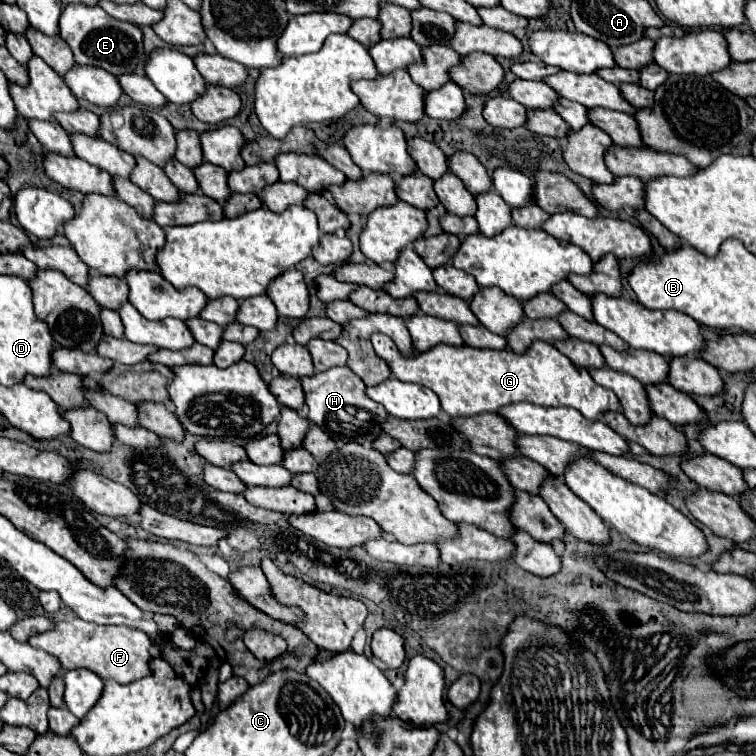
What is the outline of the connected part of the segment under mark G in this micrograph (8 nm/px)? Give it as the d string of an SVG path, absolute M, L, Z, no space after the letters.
M375 332L371 336L371 342L377 356L389 364L391 374L397 380L415 382L431 388L439 396L441 408L449 416L475 416L483 412L497 412L501 406L513 402L571 406L589 420L597 420L607 410L621 410L617 396L611 390L595 384L587 368L573 364L553 344L547 344L543 340L535 340L523 354L515 354L511 350L473 348L467 344L437 344L435 348L427 352L415 352L413 356L403 356L393 340L381 332Z

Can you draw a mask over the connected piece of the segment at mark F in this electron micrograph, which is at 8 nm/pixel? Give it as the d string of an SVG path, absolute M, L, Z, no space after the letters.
M73 618L69 622L55 622L55 628L35 634L29 640L31 646L41 648L55 656L61 662L63 670L71 668L89 668L103 680L117 680L119 684L129 684L147 676L149 670L149 648L151 640L143 630L129 626L101 626L93 622L85 622L81 618Z

